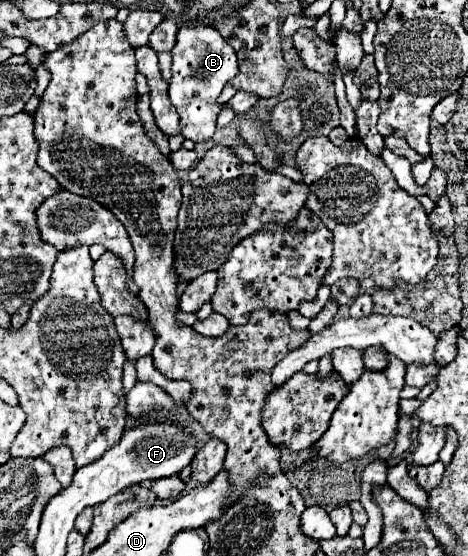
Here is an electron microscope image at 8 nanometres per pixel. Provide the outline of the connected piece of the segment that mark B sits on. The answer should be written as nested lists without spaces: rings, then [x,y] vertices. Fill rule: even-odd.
[[[183,25],[177,31],[177,41],[173,47],[173,77],[169,81],[169,99],[181,115],[183,137],[195,143],[207,141],[215,133],[217,115],[221,105],[217,97],[221,95],[223,85],[237,75],[237,55],[233,47],[219,35],[217,29],[205,25]]]

